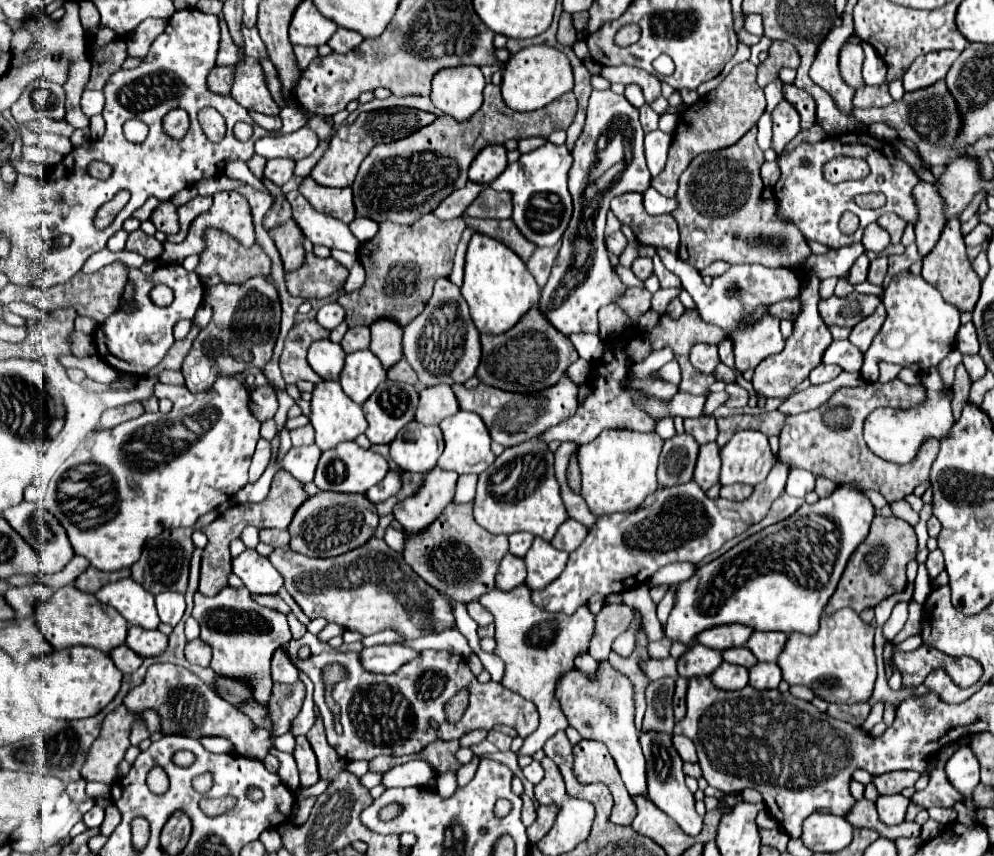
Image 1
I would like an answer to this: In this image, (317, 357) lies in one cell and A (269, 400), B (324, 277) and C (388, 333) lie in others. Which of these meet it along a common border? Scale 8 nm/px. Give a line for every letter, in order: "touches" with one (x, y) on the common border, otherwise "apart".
A: apart
B: apart
C: apart

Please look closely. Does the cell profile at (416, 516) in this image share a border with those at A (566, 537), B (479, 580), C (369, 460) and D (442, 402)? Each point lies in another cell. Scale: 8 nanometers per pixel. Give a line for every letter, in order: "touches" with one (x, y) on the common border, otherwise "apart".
A: apart
B: touches (430, 523)
C: apart
D: apart

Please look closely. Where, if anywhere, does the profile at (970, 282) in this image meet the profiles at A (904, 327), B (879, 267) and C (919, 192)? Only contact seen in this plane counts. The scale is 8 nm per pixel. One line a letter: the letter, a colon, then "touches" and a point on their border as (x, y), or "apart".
A: touches (940, 294)
B: apart
C: touches (937, 240)

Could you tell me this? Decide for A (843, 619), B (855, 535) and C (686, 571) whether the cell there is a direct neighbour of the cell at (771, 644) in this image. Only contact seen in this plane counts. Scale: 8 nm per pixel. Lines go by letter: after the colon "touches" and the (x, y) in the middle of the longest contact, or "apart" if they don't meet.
A: touches (782, 649)
B: touches (771, 630)
C: apart

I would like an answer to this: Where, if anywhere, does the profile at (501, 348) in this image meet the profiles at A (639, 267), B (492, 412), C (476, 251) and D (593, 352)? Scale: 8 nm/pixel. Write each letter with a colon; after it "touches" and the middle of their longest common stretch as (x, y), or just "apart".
A: apart
B: touches (521, 393)
C: touches (510, 327)
D: touches (574, 347)

